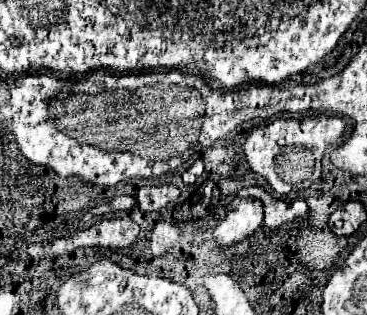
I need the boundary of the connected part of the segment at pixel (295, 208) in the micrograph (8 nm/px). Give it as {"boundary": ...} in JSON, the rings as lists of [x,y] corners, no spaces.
{"boundary":[[[253,186],[253,188],[243,188],[239,192],[239,196],[243,198],[259,198],[263,202],[265,208],[265,220],[263,220],[263,228],[273,230],[273,228],[281,228],[281,224],[287,224],[294,219],[303,216],[308,210],[305,200],[279,200],[275,196],[271,196],[265,188],[261,186]]]}

